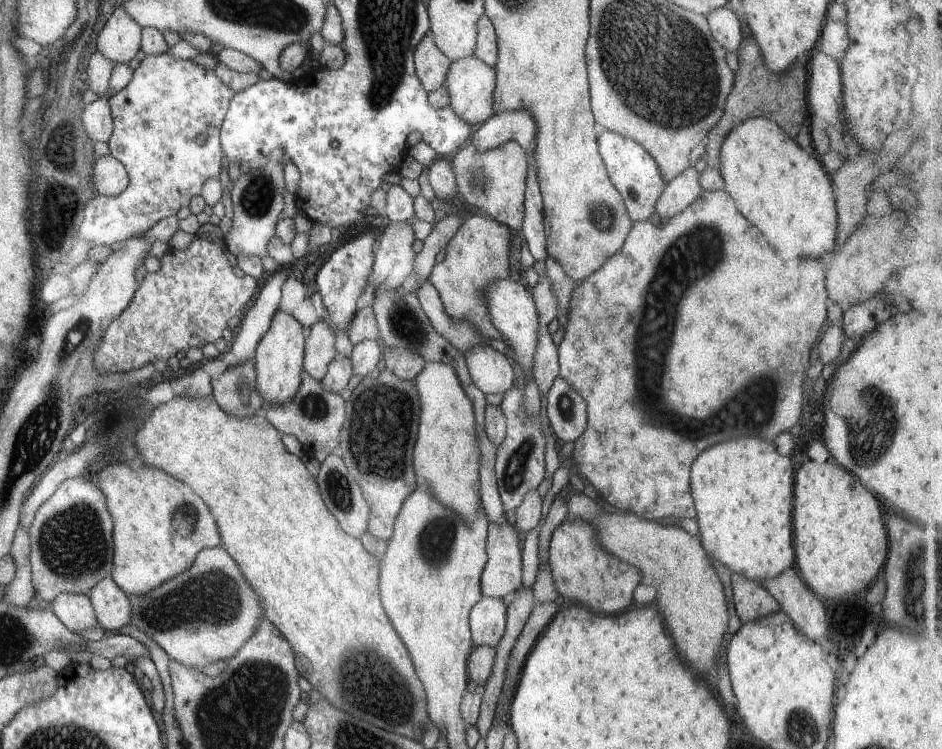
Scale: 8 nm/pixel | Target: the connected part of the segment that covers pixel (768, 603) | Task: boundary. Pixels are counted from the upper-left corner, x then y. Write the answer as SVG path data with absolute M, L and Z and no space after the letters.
M737 573L730 574L733 606L741 623L779 612L779 604L760 582Z

